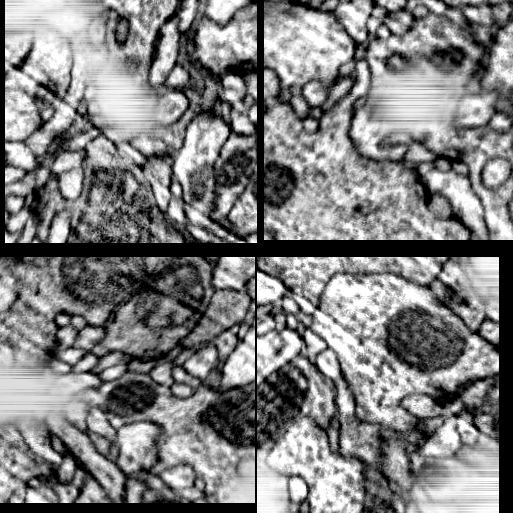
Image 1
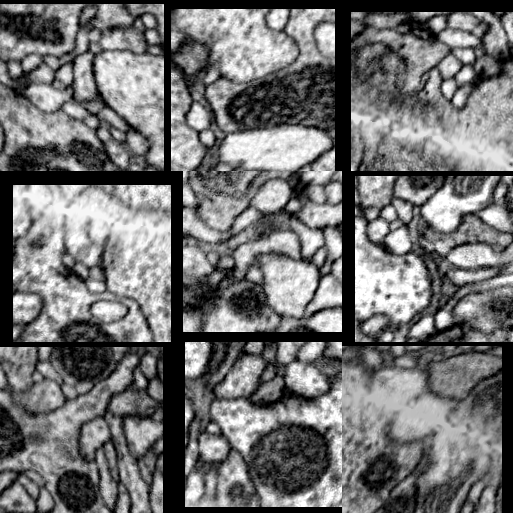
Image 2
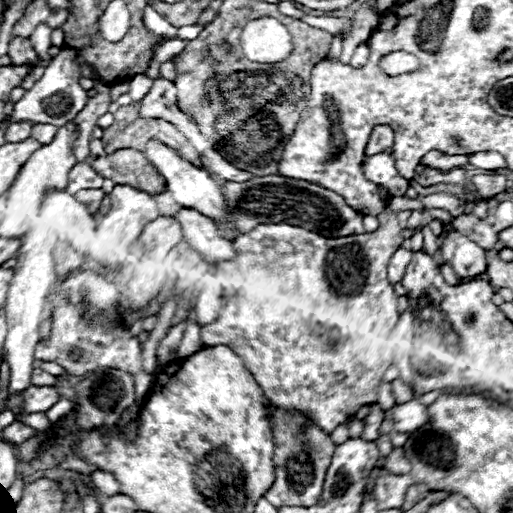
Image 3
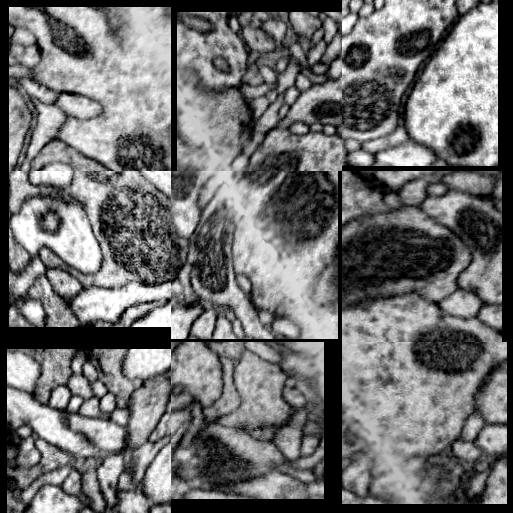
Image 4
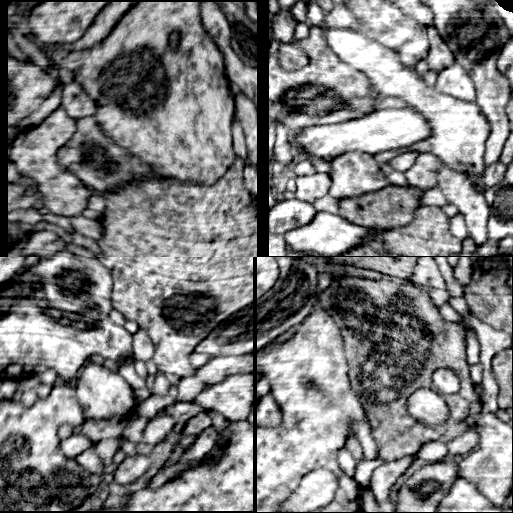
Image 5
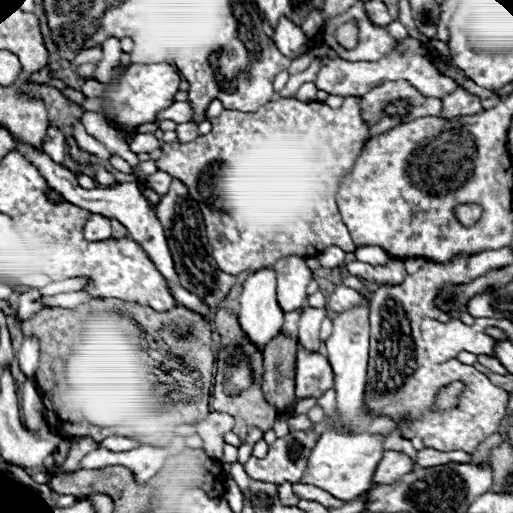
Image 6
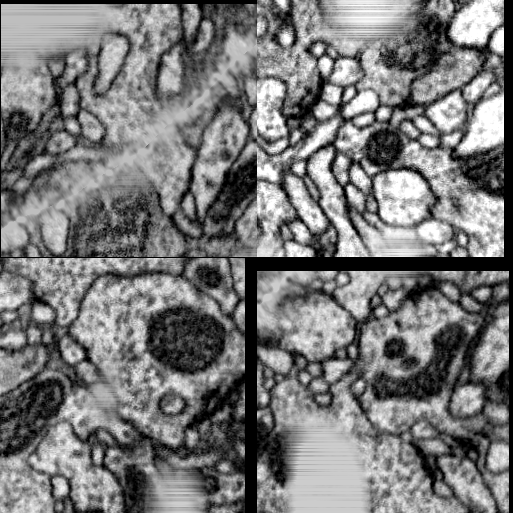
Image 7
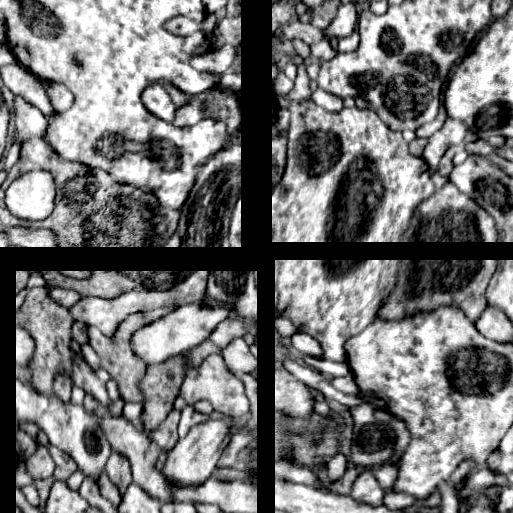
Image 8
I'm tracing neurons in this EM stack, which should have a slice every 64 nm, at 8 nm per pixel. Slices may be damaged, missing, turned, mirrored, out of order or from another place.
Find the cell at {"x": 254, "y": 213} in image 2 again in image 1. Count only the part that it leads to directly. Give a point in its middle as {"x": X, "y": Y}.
{"x": 69, "y": 161}

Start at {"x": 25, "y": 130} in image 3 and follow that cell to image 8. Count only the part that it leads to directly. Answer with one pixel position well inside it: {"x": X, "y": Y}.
{"x": 106, "y": 488}

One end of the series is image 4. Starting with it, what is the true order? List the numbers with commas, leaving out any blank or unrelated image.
4, 8, 3, 5, 6, 7, 1, 2

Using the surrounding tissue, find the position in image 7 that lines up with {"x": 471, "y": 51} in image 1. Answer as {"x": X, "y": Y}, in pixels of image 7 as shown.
{"x": 470, "y": 332}

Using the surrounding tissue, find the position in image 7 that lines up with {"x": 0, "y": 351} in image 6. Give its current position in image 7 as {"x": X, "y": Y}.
{"x": 10, "y": 142}

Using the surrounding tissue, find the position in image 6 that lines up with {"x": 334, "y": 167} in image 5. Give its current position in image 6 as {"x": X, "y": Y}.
{"x": 323, "y": 353}

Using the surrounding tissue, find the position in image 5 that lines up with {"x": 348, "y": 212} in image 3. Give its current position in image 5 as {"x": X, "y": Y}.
{"x": 231, "y": 345}

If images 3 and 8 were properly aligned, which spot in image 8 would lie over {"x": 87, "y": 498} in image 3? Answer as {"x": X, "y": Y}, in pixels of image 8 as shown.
{"x": 490, "y": 480}

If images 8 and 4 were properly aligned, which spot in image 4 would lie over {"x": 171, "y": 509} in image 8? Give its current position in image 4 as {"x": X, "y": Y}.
{"x": 160, "y": 510}

